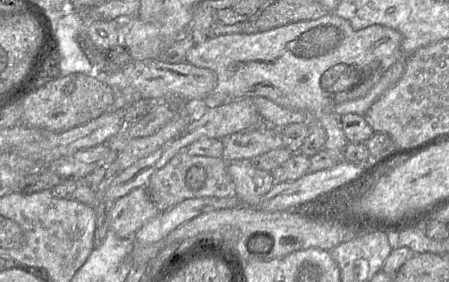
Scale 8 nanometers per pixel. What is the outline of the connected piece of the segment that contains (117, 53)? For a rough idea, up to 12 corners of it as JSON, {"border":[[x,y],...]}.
{"border":[[83,31],[78,42],[94,72],[116,72],[134,61],[122,45],[97,48]]}

